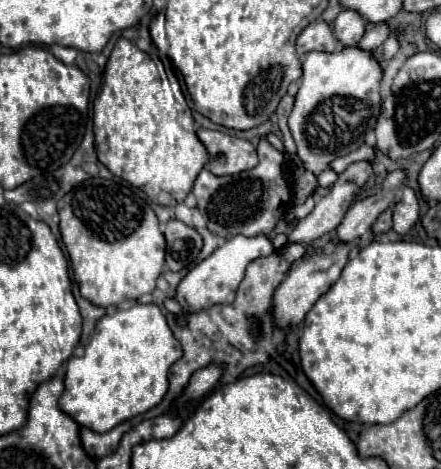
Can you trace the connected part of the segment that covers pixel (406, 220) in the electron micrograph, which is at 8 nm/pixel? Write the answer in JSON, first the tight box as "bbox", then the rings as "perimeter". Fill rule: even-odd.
{"bbox":[394,186,420,234],"perimeter":[[[406,186],[400,194],[400,200],[394,206],[394,230],[398,234],[408,232],[416,224],[418,216],[420,216],[420,204],[416,192],[410,186]]]}

